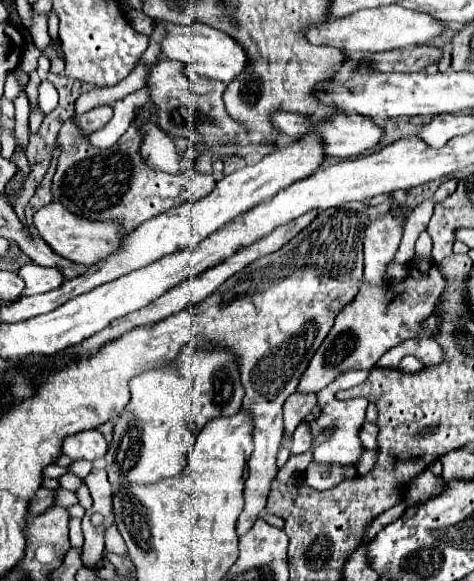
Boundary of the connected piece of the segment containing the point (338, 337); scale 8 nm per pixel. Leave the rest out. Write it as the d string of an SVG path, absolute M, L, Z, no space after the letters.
M432 258L414 260L408 278L400 284L390 284L384 288L362 284L356 298L346 304L336 316L334 328L328 332L328 336L312 356L308 368L304 370L304 376L298 382L296 392L316 394L344 372L370 370L372 366L376 366L376 362L388 348L420 334L420 324L434 312L442 290L444 278Z

